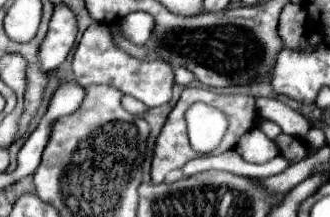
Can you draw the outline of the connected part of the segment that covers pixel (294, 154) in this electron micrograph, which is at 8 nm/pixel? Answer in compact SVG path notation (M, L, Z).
M281 133L281 135L275 139L275 145L277 145L277 149L279 149L279 155L285 157L289 163L297 163L297 161L301 161L303 157L307 157L307 153L309 153L307 145L305 145L301 139L289 137L289 135L285 135L285 133Z

